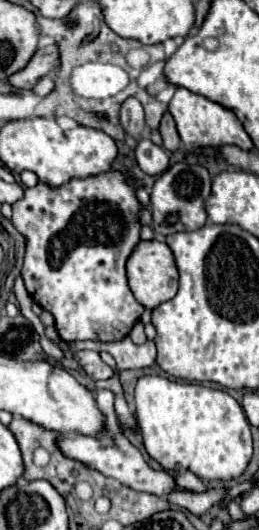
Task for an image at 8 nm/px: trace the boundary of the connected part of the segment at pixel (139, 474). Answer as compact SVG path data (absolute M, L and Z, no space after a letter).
M100 389L96 393L96 403L100 405L100 411L104 413L104 425L108 425L108 433L104 433L104 437L74 437L74 439L60 437L58 445L60 445L62 453L76 459L76 461L82 461L84 465L88 465L92 469L98 469L106 477L112 477L112 479L120 481L122 485L128 485L136 491L152 493L156 497L166 497L172 491L176 491L176 485L172 485L172 475L168 471L152 469L144 461L142 453L126 439L126 435L118 423L116 411L114 411L114 393L110 389Z

